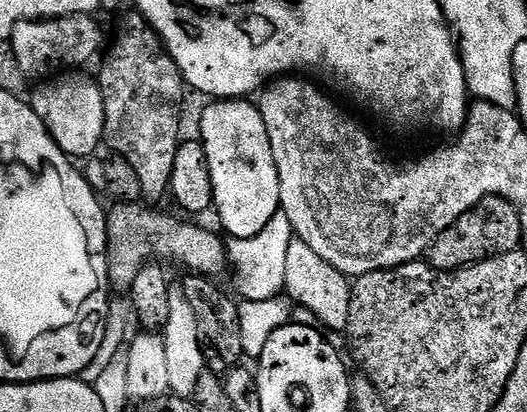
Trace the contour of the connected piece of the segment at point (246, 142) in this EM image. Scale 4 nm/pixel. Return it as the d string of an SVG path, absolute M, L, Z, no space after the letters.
M214 100L202 114L200 141L212 168L213 209L230 238L251 238L280 213L280 176L272 160L268 128L250 100Z

